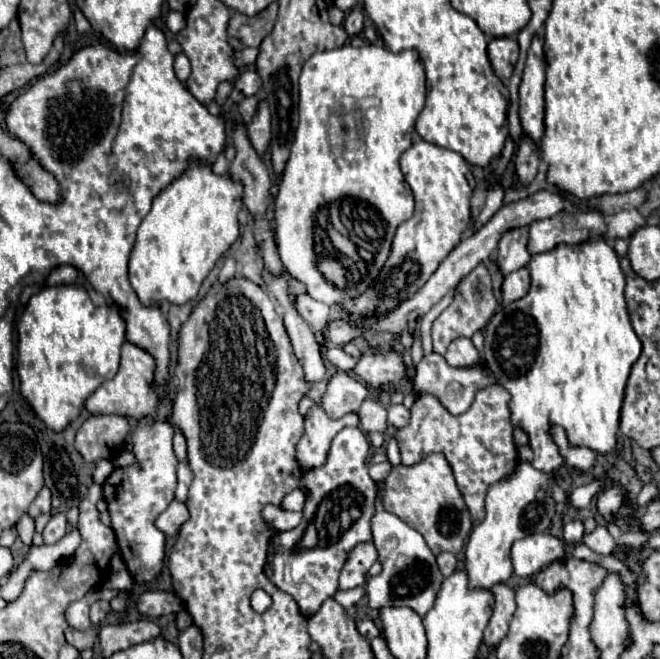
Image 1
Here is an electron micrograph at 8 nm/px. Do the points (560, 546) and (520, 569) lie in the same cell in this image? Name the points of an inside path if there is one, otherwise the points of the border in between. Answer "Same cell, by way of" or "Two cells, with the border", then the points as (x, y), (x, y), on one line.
Same cell, by way of (545, 556), (519, 556)

